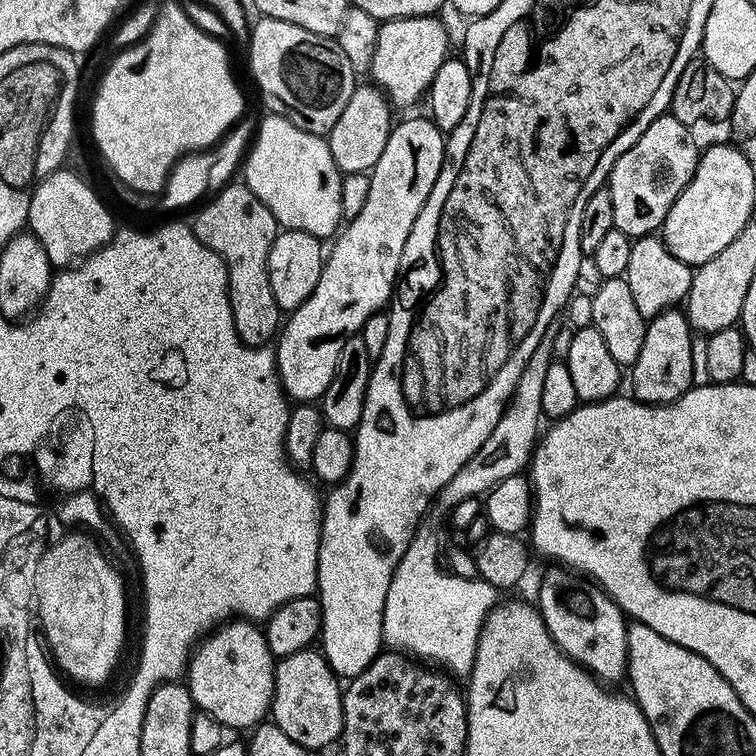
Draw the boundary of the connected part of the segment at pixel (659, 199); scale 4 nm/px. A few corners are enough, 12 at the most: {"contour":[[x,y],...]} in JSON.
{"contour":[[660,116],[606,186],[614,226],[655,233],[700,165],[690,128]]}

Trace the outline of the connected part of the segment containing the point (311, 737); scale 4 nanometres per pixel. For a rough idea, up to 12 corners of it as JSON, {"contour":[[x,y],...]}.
{"contour":[[315,647],[276,660],[270,720],[304,749],[343,734],[341,681]]}

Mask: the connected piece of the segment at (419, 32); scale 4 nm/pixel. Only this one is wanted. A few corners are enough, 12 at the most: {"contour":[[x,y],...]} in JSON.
{"contour":[[439,15],[379,25],[370,76],[410,107],[449,59]]}

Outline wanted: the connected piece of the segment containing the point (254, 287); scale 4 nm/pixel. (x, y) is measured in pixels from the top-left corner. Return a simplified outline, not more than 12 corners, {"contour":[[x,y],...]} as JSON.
{"contour":[[243,182],[197,214],[226,266],[238,338],[262,348],[282,309],[268,273],[274,214]]}

